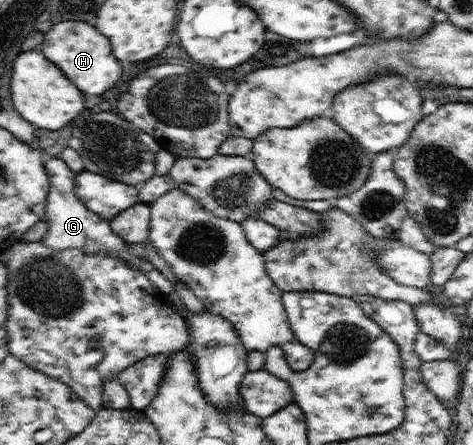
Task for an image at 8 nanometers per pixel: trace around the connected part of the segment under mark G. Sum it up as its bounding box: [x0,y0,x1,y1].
[40,156,175,295]

